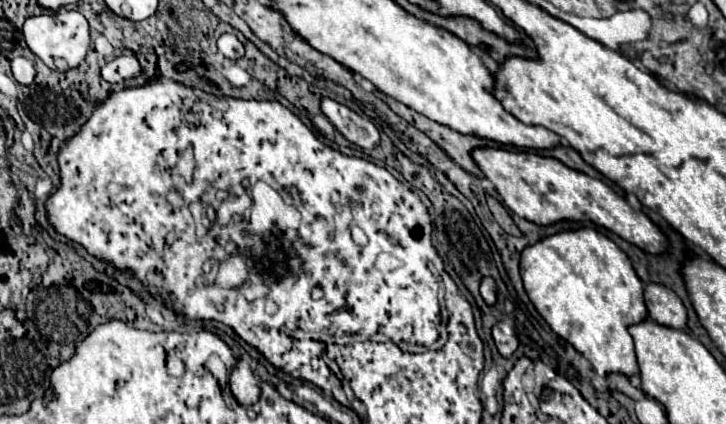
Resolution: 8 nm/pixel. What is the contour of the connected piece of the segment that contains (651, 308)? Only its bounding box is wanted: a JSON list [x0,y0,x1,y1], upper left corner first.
[643,282,687,330]

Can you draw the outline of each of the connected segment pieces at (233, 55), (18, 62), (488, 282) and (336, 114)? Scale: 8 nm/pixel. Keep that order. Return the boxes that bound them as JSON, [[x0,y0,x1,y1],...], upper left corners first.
[[217,34,245,60],[11,56,35,86],[481,278,497,304],[321,98,379,148]]

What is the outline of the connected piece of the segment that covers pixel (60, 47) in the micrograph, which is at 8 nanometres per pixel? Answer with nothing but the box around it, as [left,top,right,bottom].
[23,8,91,72]

